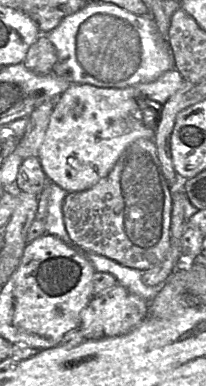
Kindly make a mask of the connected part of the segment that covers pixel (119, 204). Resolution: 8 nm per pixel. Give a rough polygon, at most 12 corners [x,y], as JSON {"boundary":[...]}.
{"boundary":[[154,140],[67,193],[83,252],[140,272],[174,271],[173,196]]}

